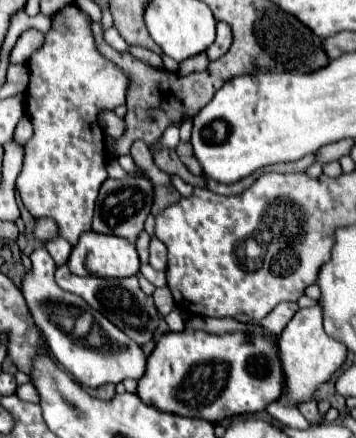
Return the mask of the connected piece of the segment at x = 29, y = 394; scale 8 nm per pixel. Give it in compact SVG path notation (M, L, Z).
M24 383L24 385L18 385L18 389L16 389L16 395L18 395L22 401L38 403L38 393L36 393L36 387L34 387L32 383Z

